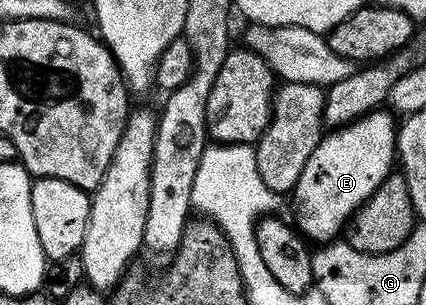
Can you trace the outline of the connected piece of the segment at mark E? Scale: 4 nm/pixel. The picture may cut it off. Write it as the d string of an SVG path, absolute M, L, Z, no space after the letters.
M378 109L372 111L370 115L364 115L362 119L357 119L354 123L322 134L319 145L315 145L311 157L307 157L307 165L303 165L303 173L299 173L297 186L291 192L293 207L297 210L296 226L310 240L336 240L342 234L343 228L348 224L353 213L374 195L379 185L383 185L383 181L391 173L392 167L389 166L392 163L394 166L395 163L398 130L398 120L388 110Z

